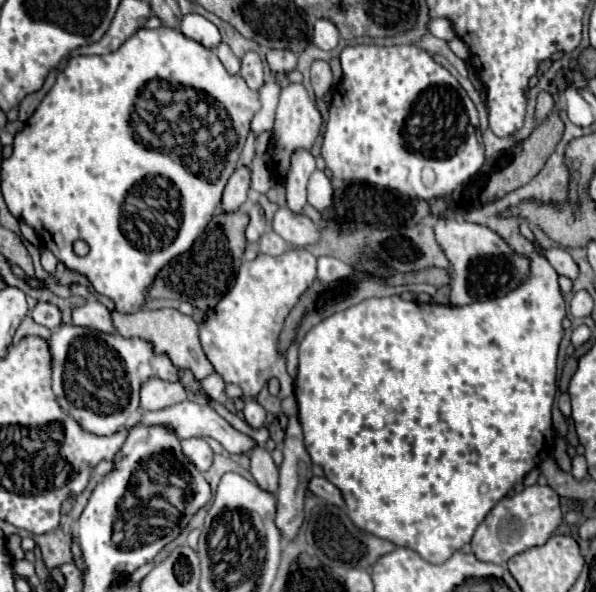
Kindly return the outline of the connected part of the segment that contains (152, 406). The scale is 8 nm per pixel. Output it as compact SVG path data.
M148 378L140 388L142 410L162 410L176 402L186 400L186 390L180 382L166 382L160 378Z

